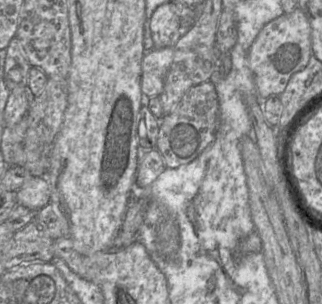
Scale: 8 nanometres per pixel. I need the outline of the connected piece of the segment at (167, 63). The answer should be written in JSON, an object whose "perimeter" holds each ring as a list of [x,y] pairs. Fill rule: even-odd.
{"perimeter":[[[153,48],[142,60],[141,91],[145,97],[159,96],[174,57],[174,48]]]}

